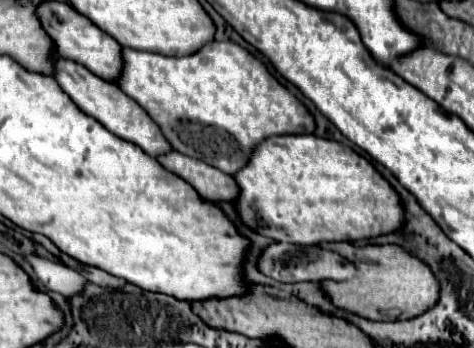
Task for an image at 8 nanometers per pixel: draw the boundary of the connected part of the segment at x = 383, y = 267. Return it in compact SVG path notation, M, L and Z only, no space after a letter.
M333 242L333 250L339 252L343 258L353 260L357 264L361 274L371 274L371 280L361 280L359 286L353 286L353 282L321 282L325 292L331 296L333 304L345 310L351 310L363 318L369 320L385 320L385 322L395 322L395 320L409 320L425 314L433 302L437 302L439 286L437 278L433 278L433 272L425 262L419 258L413 258L407 250L395 244L387 246L363 246L357 248L349 242Z

